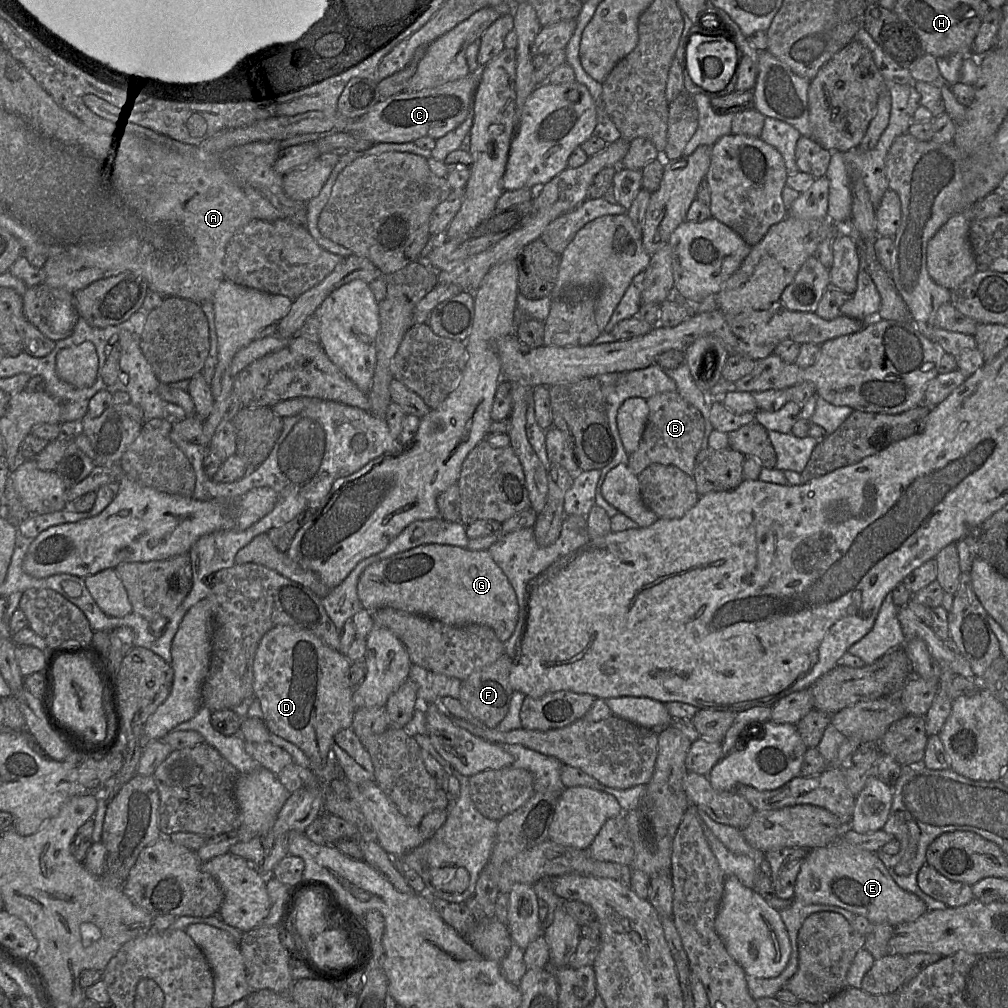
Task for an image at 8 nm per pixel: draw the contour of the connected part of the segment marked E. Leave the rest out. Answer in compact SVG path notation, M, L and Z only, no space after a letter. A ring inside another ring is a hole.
M842 836L827 846L808 850L796 879L794 900L804 905L837 906L866 917L870 923L892 926L915 921L928 911L921 898L896 884L876 853L855 846Z

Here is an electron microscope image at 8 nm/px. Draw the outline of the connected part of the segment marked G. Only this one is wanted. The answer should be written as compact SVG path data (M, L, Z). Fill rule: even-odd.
M421 545L369 565L359 578L357 594L363 607L370 612L388 607L426 616L451 626L485 625L493 629L502 642L506 642L513 634L519 613L516 593L489 551L470 551L452 545Z

